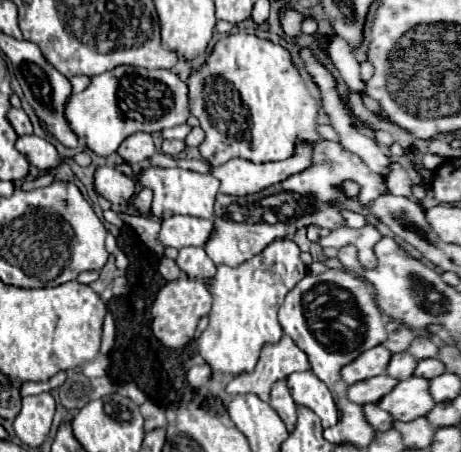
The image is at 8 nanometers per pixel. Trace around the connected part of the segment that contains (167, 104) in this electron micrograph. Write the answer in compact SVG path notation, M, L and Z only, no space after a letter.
M117 66L91 78L85 92L73 94L65 106L71 130L99 156L113 154L119 144L135 132L161 132L163 128L185 124L189 118L187 86L171 70L147 70L137 66Z

